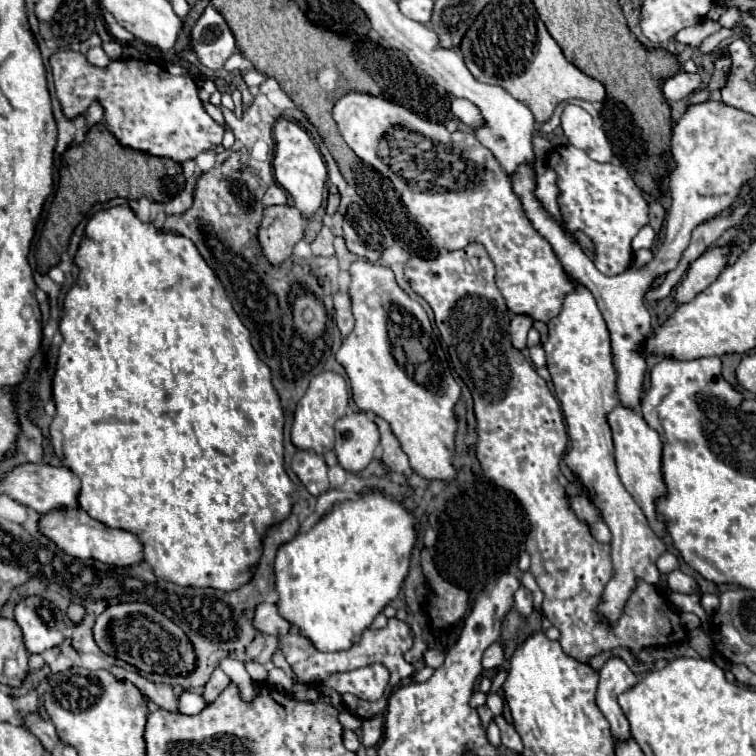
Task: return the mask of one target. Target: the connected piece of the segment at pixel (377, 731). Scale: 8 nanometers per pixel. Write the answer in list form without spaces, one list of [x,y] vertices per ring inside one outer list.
[[[376,715],[372,719],[362,721],[362,745],[364,747],[376,747],[382,739],[382,715]]]

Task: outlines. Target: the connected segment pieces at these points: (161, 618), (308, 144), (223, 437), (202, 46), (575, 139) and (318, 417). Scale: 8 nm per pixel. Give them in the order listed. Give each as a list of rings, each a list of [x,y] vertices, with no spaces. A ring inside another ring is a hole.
[[[120,603],[120,613],[116,613],[114,607],[108,607],[98,615],[92,633],[96,645],[106,655],[112,655],[144,673],[186,677],[196,669],[196,653],[186,633],[148,603]]]
[[[280,119],[274,125],[274,143],[276,143],[276,153],[274,153],[274,177],[278,185],[290,193],[294,207],[302,213],[304,219],[312,217],[316,209],[322,205],[322,191],[328,181],[328,169],[326,163],[316,147],[316,143],[310,139],[310,135],[294,121]]]
[[[120,205],[120,207],[112,207],[108,211],[100,211],[96,213],[88,227],[86,227],[86,239],[82,241],[78,253],[76,253],[76,265],[80,269],[78,273],[78,281],[76,285],[68,291],[66,299],[64,299],[64,319],[60,321],[60,333],[64,337],[64,343],[60,345],[60,355],[58,355],[58,369],[56,369],[56,377],[52,381],[52,395],[54,403],[56,403],[56,415],[52,425],[50,425],[50,439],[52,439],[52,447],[56,457],[66,463],[66,467],[82,481],[82,487],[80,487],[80,493],[78,493],[78,505],[96,521],[108,525],[108,527],[114,527],[114,529],[124,529],[124,531],[130,531],[134,533],[144,551],[144,563],[148,563],[154,571],[154,575],[158,579],[164,579],[164,581],[170,581],[170,583],[176,583],[176,585],[182,585],[182,587],[212,587],[212,589],[220,589],[220,591],[234,591],[242,585],[246,585],[252,577],[254,577],[254,569],[262,557],[262,541],[266,537],[266,531],[272,527],[272,525],[278,525],[280,521],[284,521],[290,511],[292,511],[292,495],[294,495],[294,483],[290,481],[290,477],[286,475],[284,471],[284,459],[282,459],[282,453],[284,453],[284,447],[282,447],[282,429],[284,429],[284,411],[282,411],[282,405],[280,405],[280,399],[278,399],[278,393],[276,389],[272,387],[272,381],[270,381],[270,369],[258,359],[258,355],[254,353],[252,345],[250,345],[250,333],[248,329],[242,325],[242,321],[238,319],[238,315],[234,313],[232,305],[230,305],[230,299],[226,297],[226,291],[222,289],[218,277],[214,277],[214,271],[206,265],[206,261],[202,261],[202,257],[198,257],[198,249],[194,249],[194,243],[186,237],[178,237],[176,233],[162,233],[162,231],[156,231],[156,227],[152,223],[142,223],[134,211],[126,205]]]
[[[206,7],[196,25],[190,31],[190,49],[198,55],[200,63],[208,69],[224,67],[232,53],[238,53],[234,35],[226,25],[224,17],[214,9]]]
[[[566,105],[562,111],[562,129],[568,141],[586,151],[590,159],[598,163],[608,163],[612,159],[612,147],[606,139],[606,133],[594,125],[594,119],[588,111],[578,105]]]
[[[322,371],[318,373],[306,391],[306,395],[298,401],[294,423],[292,423],[292,443],[298,449],[314,451],[318,455],[324,455],[334,447],[334,423],[336,419],[344,417],[348,411],[348,387],[340,373],[334,371]]]

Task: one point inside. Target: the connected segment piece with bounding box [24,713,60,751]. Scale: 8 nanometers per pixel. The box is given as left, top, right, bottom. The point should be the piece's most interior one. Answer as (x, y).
(42, 728)

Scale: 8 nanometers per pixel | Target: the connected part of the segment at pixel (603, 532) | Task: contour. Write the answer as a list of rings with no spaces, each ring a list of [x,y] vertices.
[[[604,521],[592,523],[592,525],[590,525],[590,531],[592,531],[592,535],[594,535],[600,543],[610,543],[610,529],[606,527]]]

